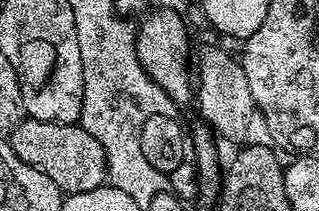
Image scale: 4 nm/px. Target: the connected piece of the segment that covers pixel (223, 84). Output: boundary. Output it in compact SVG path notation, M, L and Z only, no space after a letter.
M204 48L201 50L200 80L198 76L198 83L195 85L195 88L194 88L194 104L197 104L197 106L200 107L200 116L202 119L205 120L205 121L204 120L201 120L201 121L203 121L203 123L207 125L207 127L211 129L211 131L215 133L217 137L225 136L225 138L228 140L237 140L237 142L243 141L244 135L246 134L246 129L249 127L250 118L252 115L256 114L257 111L256 111L256 103L254 102L254 98L250 94L250 82L246 82L246 70L240 64L239 59L237 59L235 55L232 57L231 54L228 53L227 50L224 48Z

